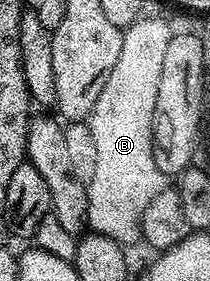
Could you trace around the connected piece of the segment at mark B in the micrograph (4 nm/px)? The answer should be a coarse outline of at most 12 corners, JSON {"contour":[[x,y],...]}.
{"contour":[[139,18],[90,112],[91,233],[142,240],[168,186],[154,107],[172,29]]}

